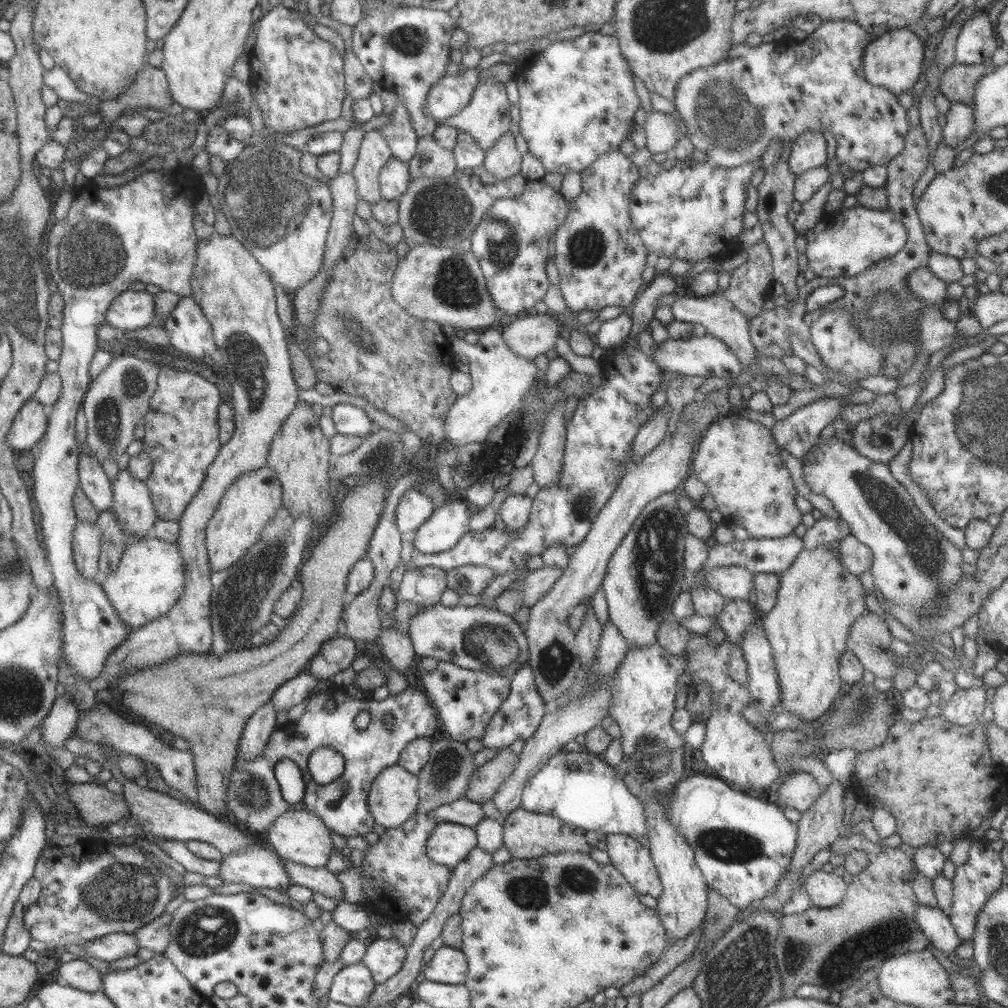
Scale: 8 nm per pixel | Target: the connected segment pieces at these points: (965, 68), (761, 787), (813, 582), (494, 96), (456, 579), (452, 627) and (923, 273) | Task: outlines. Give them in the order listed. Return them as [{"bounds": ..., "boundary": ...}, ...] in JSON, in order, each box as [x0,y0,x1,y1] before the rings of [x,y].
[{"bounds":[939,63,986,105],"boundary":[[[954,63],[942,73],[939,90],[951,103],[973,105],[975,86],[986,73],[983,63]]]},{"bounds":[700,705,781,796],"boundary":[[[715,705],[705,726],[705,740],[700,749],[706,766],[712,768],[715,775],[729,785],[744,792],[766,796],[771,784],[781,776],[768,737],[750,726],[742,715],[734,716]]]},{"bounds":[760,540,866,724],"boundary":[[[840,540],[818,545],[815,549],[802,549],[797,559],[788,570],[780,574],[780,588],[777,602],[772,611],[761,614],[760,624],[763,626],[767,640],[772,646],[777,680],[780,683],[780,712],[787,710],[804,721],[816,724],[818,718],[827,714],[833,704],[841,697],[844,684],[839,675],[839,663],[846,651],[848,634],[852,624],[866,614],[866,591],[860,577],[852,574],[840,562],[837,548]]]},{"bounds":[440,78,513,152],"boundary":[[[487,78],[475,88],[470,103],[460,114],[452,116],[440,124],[465,131],[486,152],[490,151],[490,148],[494,147],[504,134],[510,133],[510,126],[513,123],[510,109],[511,102],[508,100],[505,84],[495,78]]]},{"bounds":[446,565,494,594],"boundary":[[[464,565],[447,571],[446,588],[462,594],[481,594],[490,585],[494,574],[489,566]]]},{"bounds":[410,603,530,675],"boundary":[[[439,603],[426,606],[420,615],[410,621],[410,640],[418,657],[433,657],[437,661],[450,662],[472,671],[507,675],[518,671],[530,659],[528,641],[518,622],[497,609],[488,610],[484,605],[468,607],[458,604],[448,608]]]},{"bounds":[907,266,950,304],"boundary":[[[921,266],[907,276],[907,288],[913,296],[927,304],[941,303],[950,299],[946,293],[947,286],[948,283],[940,280],[927,266]]]}]

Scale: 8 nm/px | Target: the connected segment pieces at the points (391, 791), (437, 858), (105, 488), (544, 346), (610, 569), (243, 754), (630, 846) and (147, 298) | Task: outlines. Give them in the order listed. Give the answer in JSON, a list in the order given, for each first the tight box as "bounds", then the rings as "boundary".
[{"bounds":[367,765,418,827],"boundary":[[[400,765],[384,768],[372,781],[367,805],[374,820],[384,827],[400,826],[417,812],[418,777]]]},{"bounds":[426,822,476,870],"boundary":[[[441,822],[426,843],[428,858],[452,870],[476,847],[475,829],[451,822]]]},{"bounds":[78,453,113,512],"boundary":[[[81,453],[78,461],[78,474],[81,489],[90,502],[101,512],[113,505],[113,486],[104,473],[101,463],[95,457]]]},{"bounds":[503,308,561,360],"boundary":[[[541,308],[507,321],[503,337],[516,354],[533,360],[556,348],[561,327],[559,317]]]},{"bounds":[601,487,689,648],"boundary":[[[681,487],[649,502],[611,554],[608,563],[601,588],[606,596],[609,620],[626,638],[629,648],[656,644],[660,626],[676,621],[672,613],[674,602],[687,589],[683,581],[683,556],[689,530],[686,513],[678,507],[680,495],[684,495]]]},{"bounds":[237,701,279,760],"boundary":[[[269,701],[254,711],[242,732],[237,758],[254,760],[264,752],[271,733],[279,728],[276,723],[276,714],[275,706]]]},{"bounds":[607,835,663,899],"boundary":[[[607,835],[607,852],[611,864],[624,876],[637,892],[650,894],[656,899],[663,893],[658,870],[651,850],[626,835]]]},{"bounds":[105,289,155,332],"boundary":[[[128,289],[112,301],[105,322],[126,332],[153,324],[155,314],[155,295]]]}]

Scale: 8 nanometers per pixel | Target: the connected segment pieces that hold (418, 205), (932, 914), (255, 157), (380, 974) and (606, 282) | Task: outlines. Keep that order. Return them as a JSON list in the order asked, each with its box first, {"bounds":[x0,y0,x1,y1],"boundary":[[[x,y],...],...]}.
[{"bounds":[397,165,528,248],"boundary":[[[482,165],[478,168],[456,171],[453,176],[441,178],[410,178],[408,189],[397,201],[399,202],[399,224],[403,228],[403,239],[412,248],[420,245],[431,245],[438,247],[460,246],[464,241],[468,241],[475,228],[480,224],[486,212],[492,208],[500,198],[516,198],[526,190],[528,179],[522,174],[506,180],[498,180],[494,175],[488,173]]]},{"bounds":[917,904,963,955],"boundary":[[[919,904],[917,923],[932,946],[947,955],[954,953],[962,944],[963,940],[958,936],[950,916],[939,907]]]},{"bounds":[216,138,333,293],"boundary":[[[265,138],[258,139],[255,147],[248,142],[236,160],[225,167],[223,176],[218,181],[216,195],[231,226],[232,236],[236,240],[242,238],[240,243],[258,259],[271,281],[290,293],[294,293],[319,273],[333,215],[330,187],[307,176],[300,169],[303,153],[303,148],[269,142]]]},{"bounds":[362,936,407,984],"boundary":[[[378,936],[367,946],[362,962],[371,970],[376,984],[386,982],[404,964],[407,947],[398,939],[384,939]]]},{"bounds":[554,151,650,314],"boundary":[[[610,151],[606,153],[606,155],[602,155],[600,159],[594,162],[592,167],[585,169],[582,175],[582,193],[580,196],[577,196],[571,201],[567,201],[569,206],[569,213],[566,217],[566,220],[557,228],[557,231],[554,235],[554,247],[556,247],[556,254],[554,254],[554,263],[559,270],[559,276],[561,277],[561,283],[559,287],[561,288],[562,294],[564,295],[564,300],[568,305],[570,311],[573,311],[574,314],[578,314],[583,310],[595,310],[600,311],[604,306],[630,306],[630,304],[634,304],[636,298],[640,292],[640,286],[645,284],[642,280],[642,272],[644,272],[644,268],[646,268],[647,263],[650,260],[649,253],[647,252],[646,246],[642,242],[642,238],[638,236],[638,233],[635,231],[633,220],[630,216],[630,201],[633,197],[632,195],[632,187],[636,187],[636,183],[640,181],[640,174],[638,172],[639,168],[636,167],[632,162],[631,158],[628,158],[618,151]]]}]

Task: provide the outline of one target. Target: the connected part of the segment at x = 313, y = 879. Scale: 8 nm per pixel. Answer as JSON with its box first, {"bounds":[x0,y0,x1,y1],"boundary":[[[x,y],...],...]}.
{"bounds":[281,858,342,899],"boundary":[[[281,858],[284,864],[284,871],[292,885],[308,887],[330,898],[342,899],[342,883],[336,879],[326,867],[312,868],[297,862]]]}

